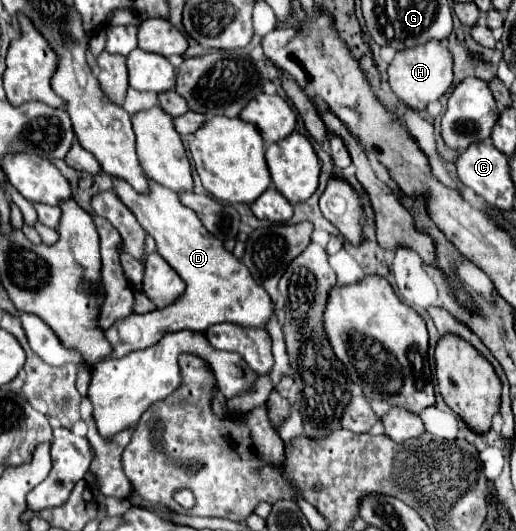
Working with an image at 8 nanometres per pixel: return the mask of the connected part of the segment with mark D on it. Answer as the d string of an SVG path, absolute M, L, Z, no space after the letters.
M115 180L115 192L121 202L137 216L139 224L151 234L157 242L157 252L169 262L169 266L187 282L187 290L167 308L159 308L147 314L131 314L123 320L117 320L107 332L107 340L113 346L111 358L123 358L129 352L149 348L157 344L157 340L167 332L179 330L195 330L205 332L213 324L231 322L239 326L265 328L269 318L275 314L275 306L271 296L259 286L249 268L241 264L241 260L233 258L223 246L221 240L211 236L195 212L183 204L179 204L179 196L161 184L151 180L149 196L137 194L125 180Z

